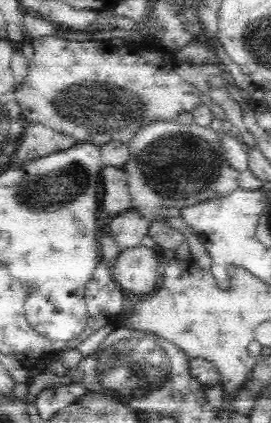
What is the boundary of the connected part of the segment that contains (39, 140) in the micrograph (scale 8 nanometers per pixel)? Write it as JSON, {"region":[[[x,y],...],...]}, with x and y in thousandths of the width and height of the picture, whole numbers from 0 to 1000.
{"region":[[[103,293],[92,300],[92,317],[77,326],[59,352],[66,381],[151,378],[173,369],[236,357],[284,336],[255,322],[170,303],[155,293]]]}

